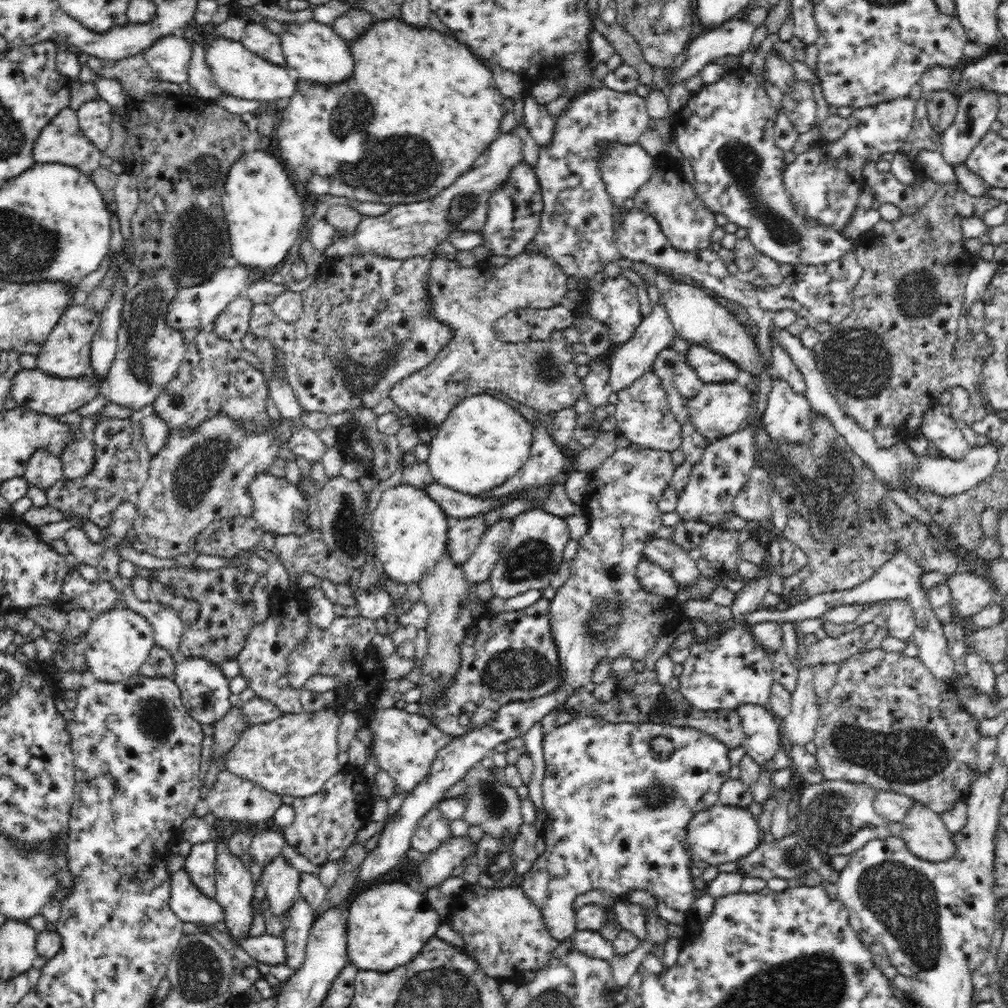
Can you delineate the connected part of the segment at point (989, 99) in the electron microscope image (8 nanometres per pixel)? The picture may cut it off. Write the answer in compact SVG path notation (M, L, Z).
M974 88L962 93L953 124L941 133L941 153L948 165L965 163L976 144L980 142L986 132L991 130L991 126L998 116L999 96L998 92L983 88Z

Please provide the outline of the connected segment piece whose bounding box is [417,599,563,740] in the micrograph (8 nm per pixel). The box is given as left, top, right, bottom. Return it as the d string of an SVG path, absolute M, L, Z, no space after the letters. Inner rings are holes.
M539 599L535 604L532 604L532 606L528 606L528 608L511 612L500 612L494 614L487 613L481 618L475 620L473 626L467 631L466 637L459 645L460 669L457 669L457 674L453 677L453 682L446 689L444 689L444 696L442 696L442 700L440 700L440 702L436 702L436 704L428 705L428 702L425 698L423 698L423 695L420 696L420 699L417 702L420 708L420 712L418 714L428 719L430 724L434 725L434 727L440 730L440 732L450 736L452 740L456 740L456 738L466 736L468 732L472 732L472 729L479 729L480 727L490 723L490 720L496 718L499 708L505 704L511 702L529 701L544 696L544 694L548 694L556 689L563 678L563 672L561 672L561 668L559 667L558 652L550 631L549 607L550 601Z

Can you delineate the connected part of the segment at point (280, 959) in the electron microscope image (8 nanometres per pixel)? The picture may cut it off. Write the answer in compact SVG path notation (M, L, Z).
M264 933L259 936L244 936L244 938L232 937L234 944L240 947L257 961L274 965L284 963L286 951L284 951L284 939Z

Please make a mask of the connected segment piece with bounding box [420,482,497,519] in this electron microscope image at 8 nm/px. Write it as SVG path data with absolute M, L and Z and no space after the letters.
M430 482L428 486L420 488L449 516L457 519L470 518L478 514L486 514L488 510L496 508L496 499L478 499L478 497L458 492L447 486Z

